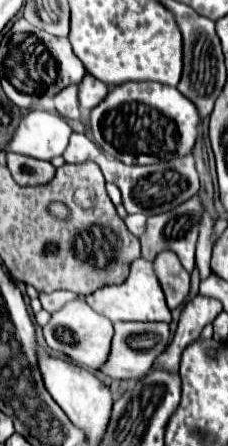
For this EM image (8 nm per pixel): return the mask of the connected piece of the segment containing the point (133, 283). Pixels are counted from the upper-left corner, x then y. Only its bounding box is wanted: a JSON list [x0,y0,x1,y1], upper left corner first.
[85,258,171,322]

